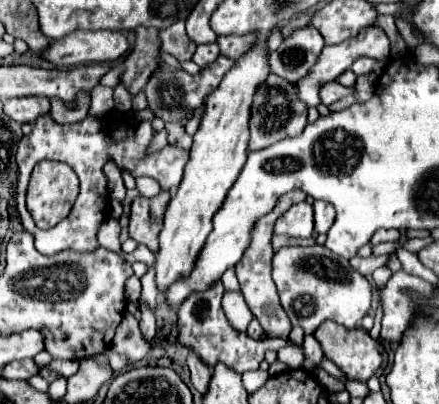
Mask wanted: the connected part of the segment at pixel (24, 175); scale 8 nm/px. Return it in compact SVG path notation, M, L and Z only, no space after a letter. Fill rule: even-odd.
M50 113L44 117L38 117L38 121L34 121L32 133L24 135L18 143L18 153L16 153L16 163L18 163L18 185L16 185L16 209L22 221L22 227L34 235L34 245L42 255L56 255L64 249L72 249L78 253L88 253L100 247L98 243L98 231L100 225L106 221L106 213L108 213L108 179L104 175L104 165L108 161L114 161L120 171L128 171L132 177L152 177L160 183L162 189L166 189L168 193L176 191L176 187L182 181L182 173L186 167L186 161L190 157L190 151L182 149L182 147L174 147L174 145L166 145L160 151L148 153L148 147L156 135L154 127L150 121L138 121L134 125L134 135L126 137L126 139L114 139L112 137L112 129L110 125L114 125L120 117L96 117L96 115L88 115L84 121L80 123L70 123L70 125L60 125L56 123ZM44 159L54 159L54 161L62 161L68 163L78 179L80 179L80 195L70 211L70 215L60 221L54 229L50 231L42 231L34 225L30 213L26 211L24 205L24 197L26 197L26 187L28 187L28 179L30 173L34 169L34 165L38 161Z

